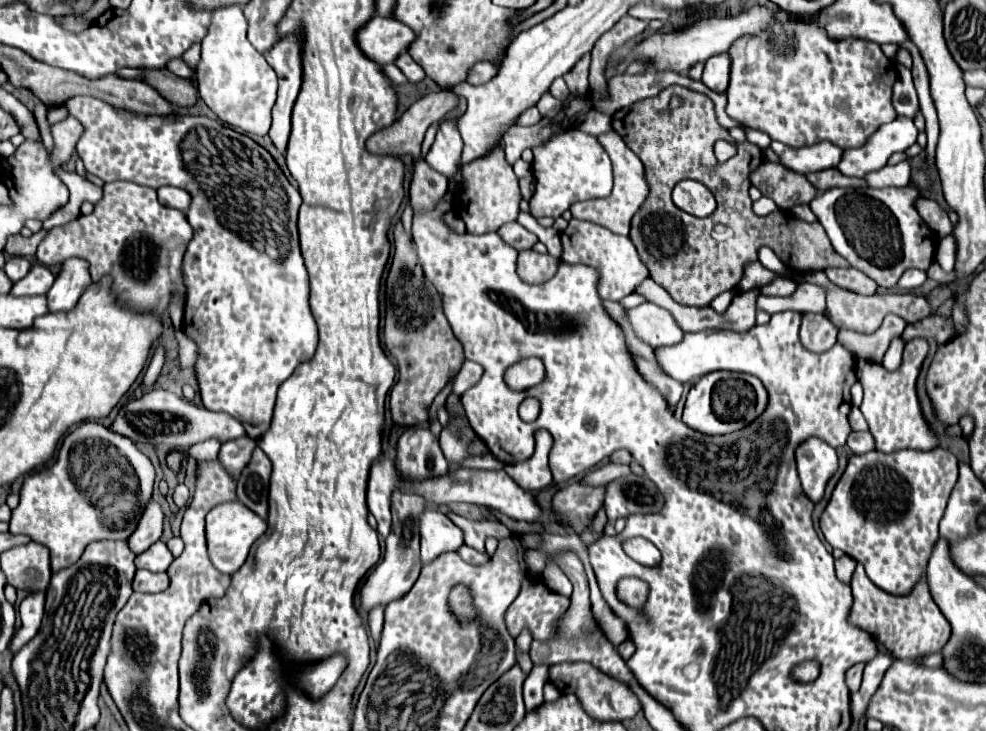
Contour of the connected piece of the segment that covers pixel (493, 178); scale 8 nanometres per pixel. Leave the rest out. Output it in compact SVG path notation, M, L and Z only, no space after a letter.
M503 146L495 148L493 154L471 162L463 168L465 176L465 192L461 192L455 198L455 212L461 216L461 220L467 226L467 232L471 234L485 234L485 232L497 232L501 224L515 222L519 214L519 202L521 192L517 184L517 176L513 174L509 162L505 160Z

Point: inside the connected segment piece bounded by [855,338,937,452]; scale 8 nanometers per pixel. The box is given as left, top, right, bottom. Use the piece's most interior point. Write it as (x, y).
(890, 406)

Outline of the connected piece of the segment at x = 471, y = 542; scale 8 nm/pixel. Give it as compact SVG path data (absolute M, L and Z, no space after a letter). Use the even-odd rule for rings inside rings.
M449 514L449 518L465 532L465 544L479 550L479 552L485 552L485 538L489 538L489 536L493 536L493 538L511 536L509 528L505 528L497 520L471 521L463 518L463 516L457 516L457 514Z

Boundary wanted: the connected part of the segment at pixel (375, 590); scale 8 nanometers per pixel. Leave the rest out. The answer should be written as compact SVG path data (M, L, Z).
M395 492L391 498L391 512L393 512L393 524L391 534L385 540L385 554L383 562L375 566L375 570L369 574L367 582L363 584L359 592L359 602L365 612L371 612L375 606L387 606L393 600L403 598L413 584L419 578L421 572L421 558L419 558L419 516L427 508L425 498L415 494L401 494Z

